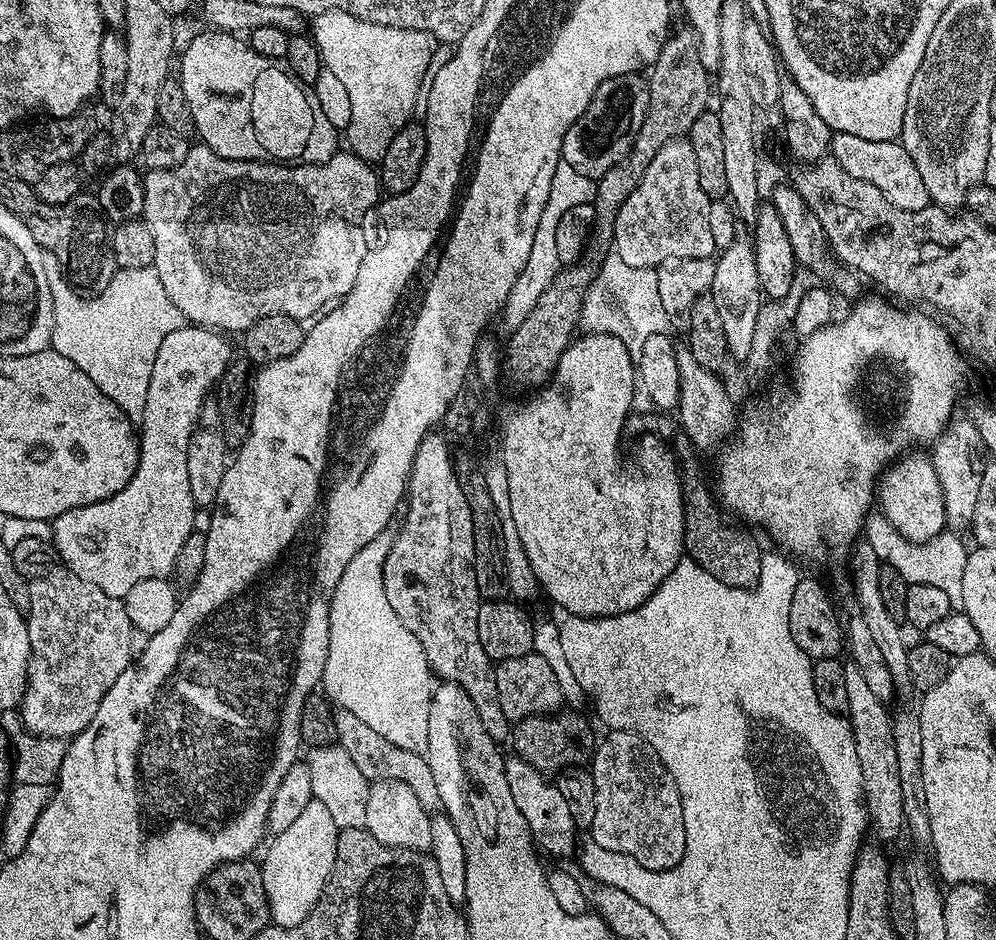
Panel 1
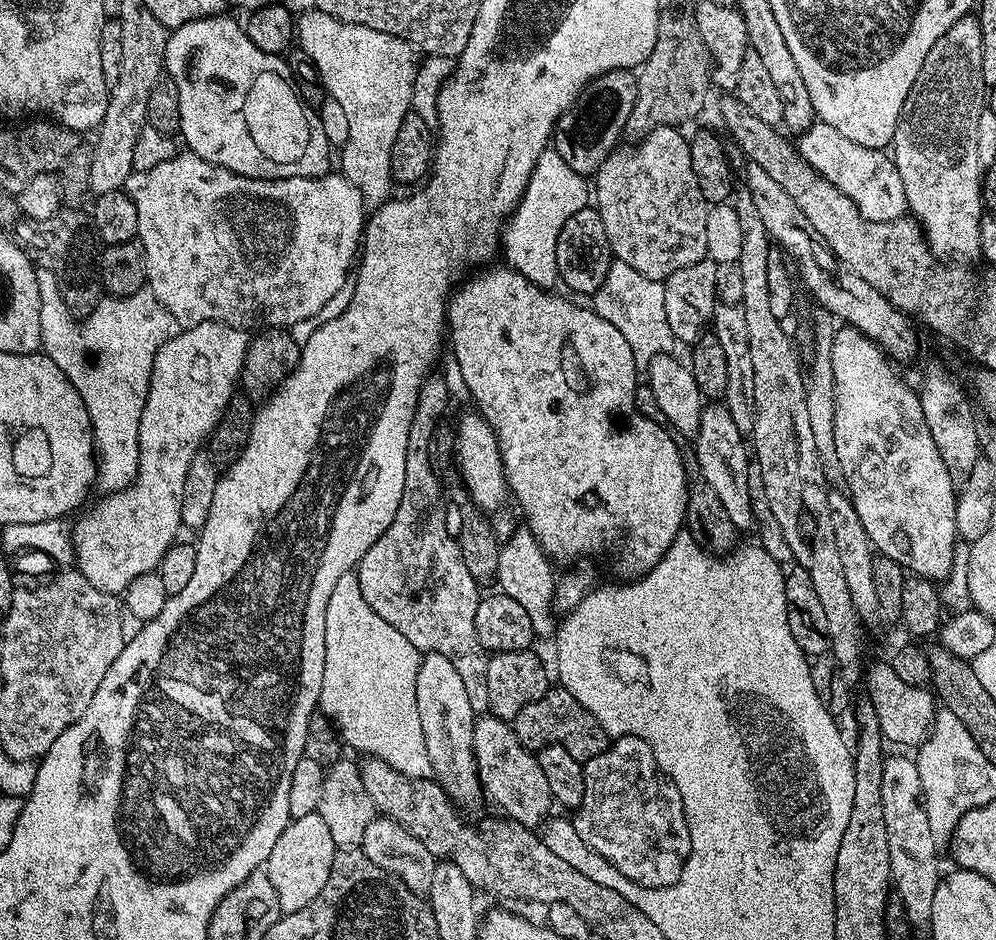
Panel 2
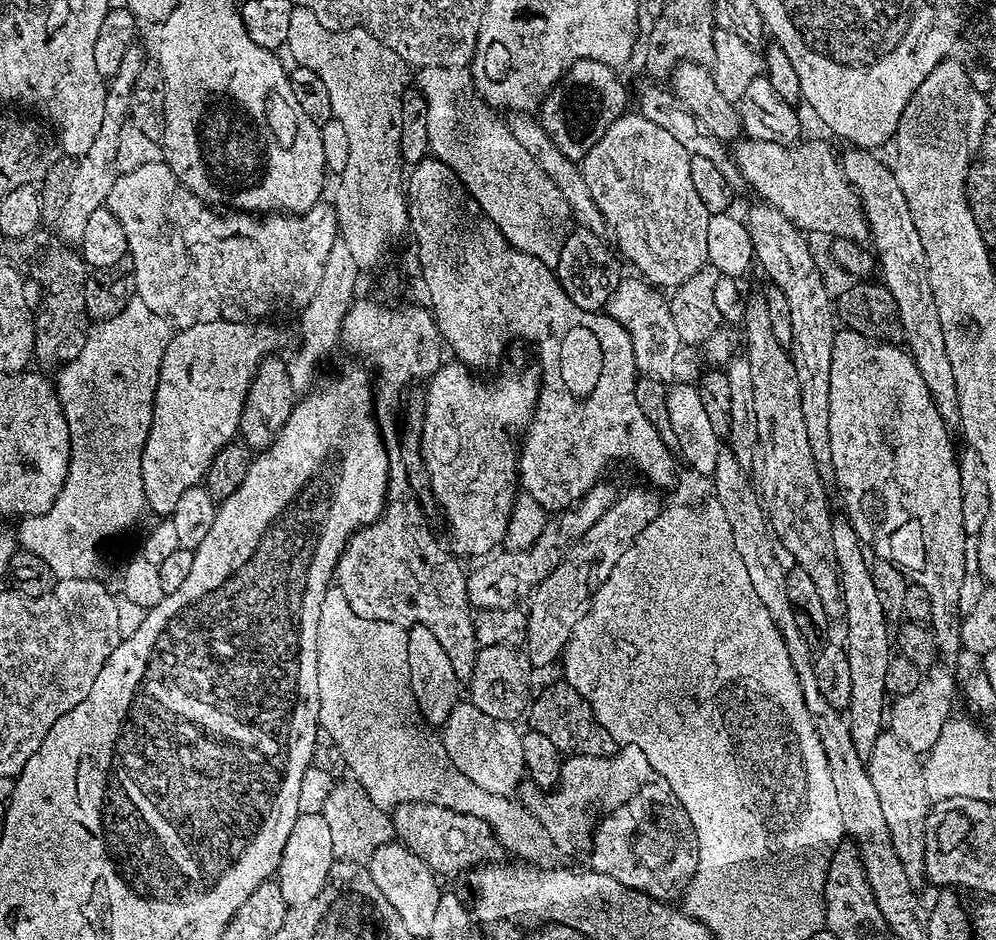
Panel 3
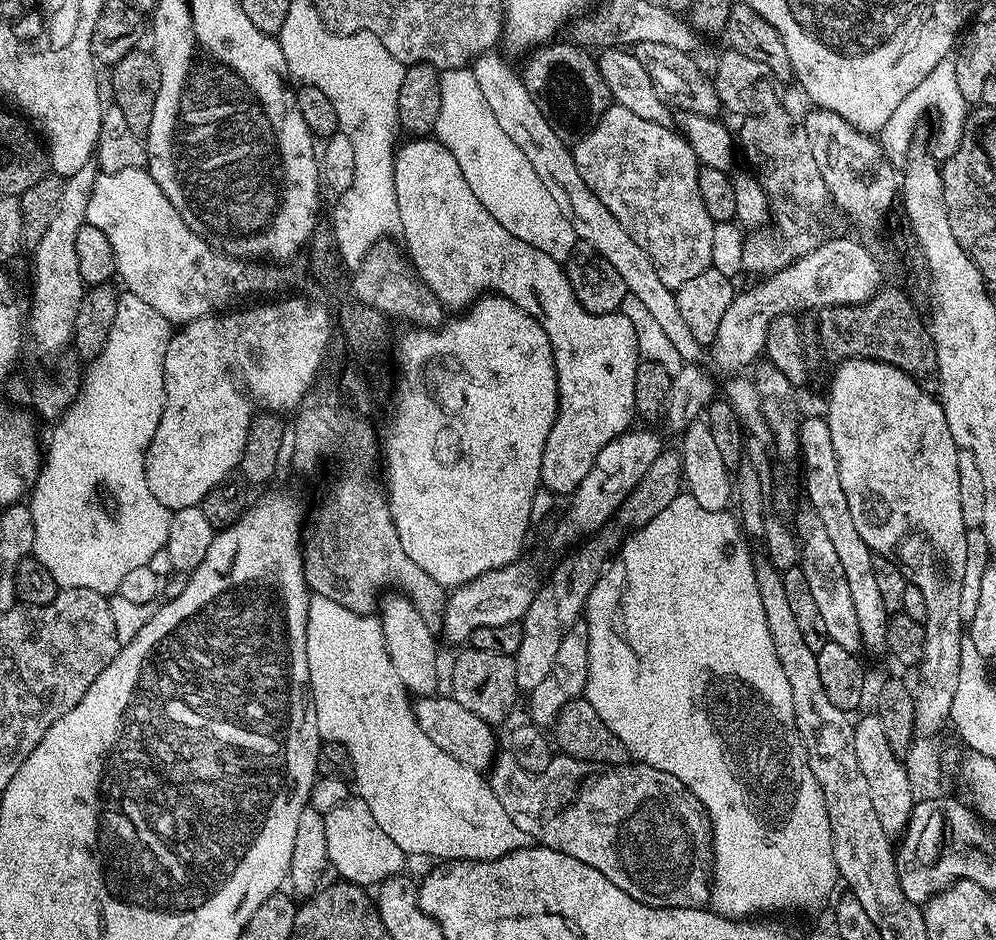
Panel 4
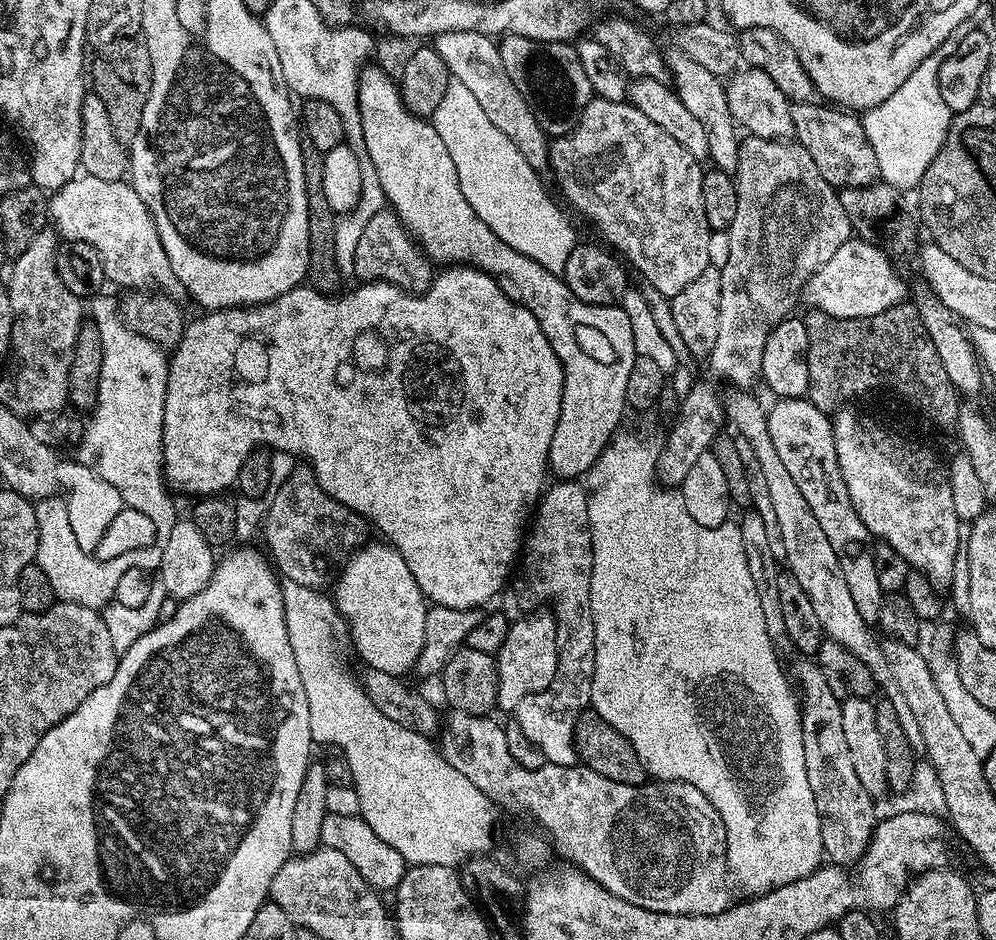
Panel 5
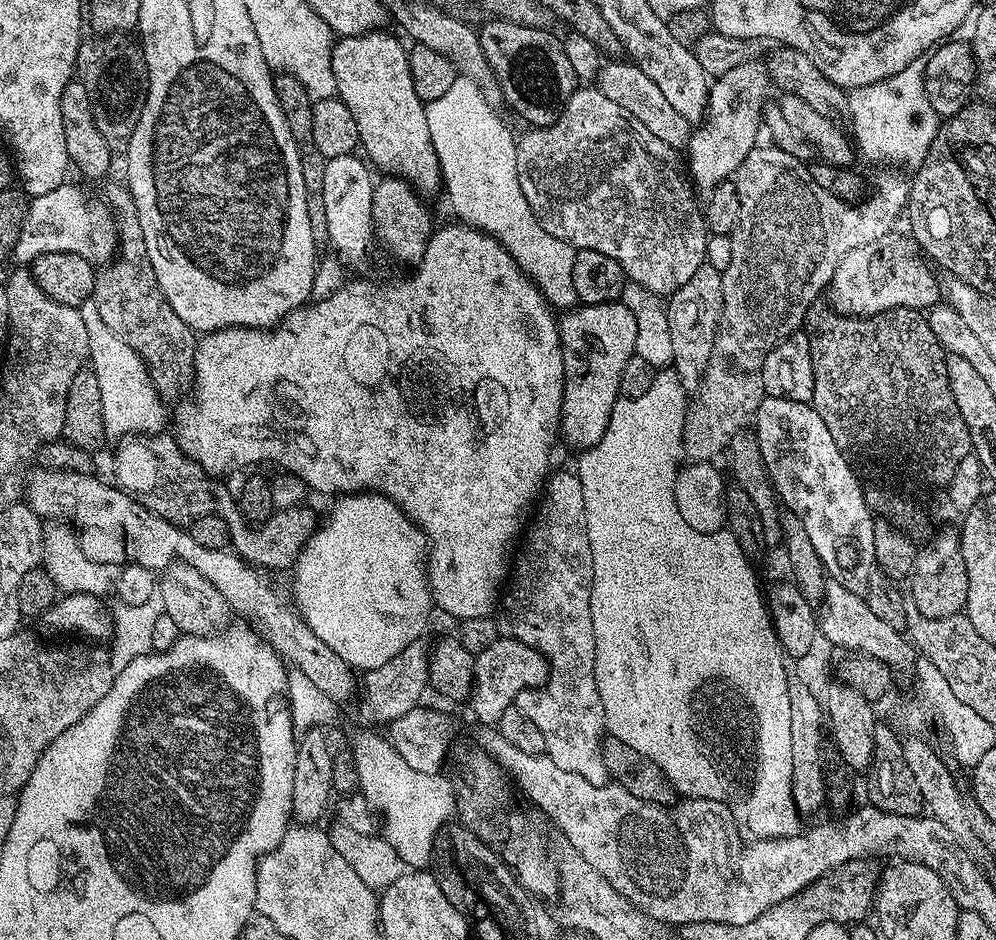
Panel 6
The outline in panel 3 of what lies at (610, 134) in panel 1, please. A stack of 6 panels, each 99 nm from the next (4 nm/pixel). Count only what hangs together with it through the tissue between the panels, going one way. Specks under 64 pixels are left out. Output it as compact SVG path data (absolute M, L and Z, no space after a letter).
M576 60L564 73L562 83L548 93L543 105L542 123L566 158L580 162L606 130L629 111L630 88L620 81L611 64L597 60Z

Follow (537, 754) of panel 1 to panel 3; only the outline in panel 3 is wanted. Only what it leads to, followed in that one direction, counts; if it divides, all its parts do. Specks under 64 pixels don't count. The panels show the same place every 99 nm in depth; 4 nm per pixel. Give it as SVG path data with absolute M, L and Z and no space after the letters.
M566 682L552 684L544 693L537 695L530 704L531 727L538 734L546 734L561 754L568 756L612 756L618 750L616 740L596 720L594 710L574 686Z

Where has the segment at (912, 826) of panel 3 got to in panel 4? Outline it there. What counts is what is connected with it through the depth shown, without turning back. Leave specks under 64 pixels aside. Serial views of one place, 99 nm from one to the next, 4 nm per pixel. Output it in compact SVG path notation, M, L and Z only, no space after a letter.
M868 714L853 723L854 754L858 758L858 767L866 774L866 786L870 789L870 799L874 810L878 813L878 822L882 822L882 830L886 830L889 838L896 838L903 833L912 813L914 797L904 769L903 759L890 750L890 742L882 727L882 722L874 714Z

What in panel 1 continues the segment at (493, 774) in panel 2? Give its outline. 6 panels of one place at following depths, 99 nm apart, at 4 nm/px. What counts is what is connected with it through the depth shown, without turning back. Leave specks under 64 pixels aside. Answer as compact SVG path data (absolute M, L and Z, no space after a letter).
M515 754L505 759L504 773L506 786L510 786L510 795L514 798L514 806L518 806L522 818L526 818L526 826L532 832L533 841L541 849L544 847L552 856L568 856L571 852L573 855L578 848L578 829L570 818L570 809L566 807L566 801L562 798L562 790L558 790L555 783L548 781L547 784L544 781L547 780L545 773L530 766L530 762L521 760Z

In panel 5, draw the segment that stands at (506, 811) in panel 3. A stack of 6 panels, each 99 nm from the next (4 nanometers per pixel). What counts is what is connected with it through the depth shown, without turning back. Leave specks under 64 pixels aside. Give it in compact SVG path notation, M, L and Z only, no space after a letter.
M284 580L281 583L282 602L286 610L286 628L298 672L302 674L302 686L306 690L306 702L310 702L310 734L317 745L340 744L348 772L352 775L351 787L356 789L360 814L365 822L398 854L402 854L405 865L456 866L474 856L491 853L492 827L496 824L493 801L488 799L466 774L454 770L450 762L440 755L437 745L427 735L415 732L404 724L394 722L378 710L361 685L361 681L348 673L348 668L336 655L340 652L340 631L346 625L336 610L335 603L328 600L317 589L298 586L298 582Z

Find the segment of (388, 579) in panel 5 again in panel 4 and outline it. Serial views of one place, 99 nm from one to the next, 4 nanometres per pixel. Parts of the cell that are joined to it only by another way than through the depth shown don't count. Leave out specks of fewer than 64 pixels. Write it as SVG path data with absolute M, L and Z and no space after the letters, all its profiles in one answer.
M392 594L378 612L378 619L384 635L386 654L390 654L390 662L394 662L394 670L398 678L417 697L431 696L436 688L436 640L432 637L429 621L424 619L412 601L403 594Z

